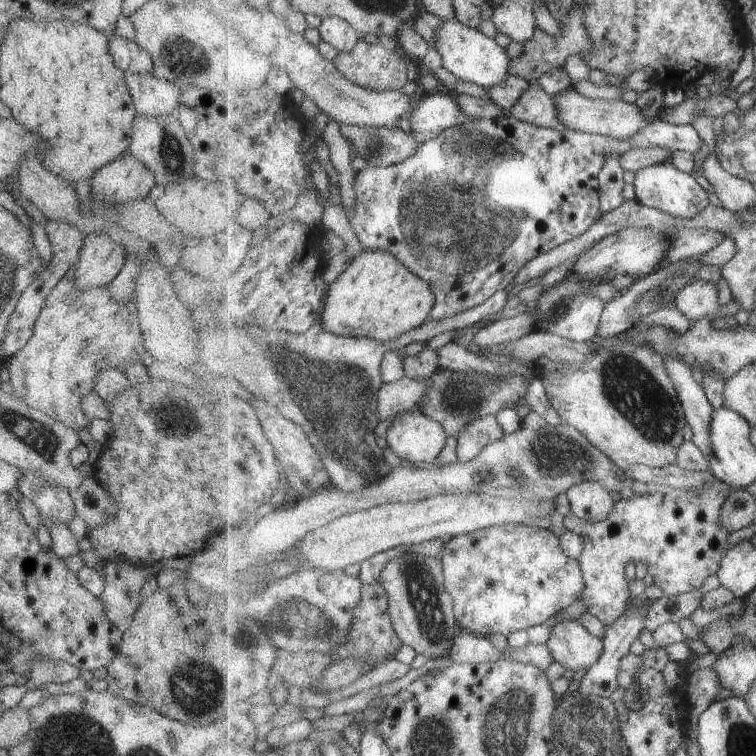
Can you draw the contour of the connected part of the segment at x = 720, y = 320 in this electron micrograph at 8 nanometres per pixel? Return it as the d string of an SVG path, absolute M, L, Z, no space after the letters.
M705 280L695 281L679 290L674 302L692 324L701 318L710 318L717 326L723 326L733 322L733 316L741 310L741 304L734 298L726 305L720 305L715 282Z

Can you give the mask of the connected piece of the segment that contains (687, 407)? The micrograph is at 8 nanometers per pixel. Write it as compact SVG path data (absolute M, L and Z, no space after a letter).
M667 356L664 360L694 433L692 440L709 458L714 453L711 448L711 420L716 408L711 404L702 384L695 380L693 370L685 360L677 356Z

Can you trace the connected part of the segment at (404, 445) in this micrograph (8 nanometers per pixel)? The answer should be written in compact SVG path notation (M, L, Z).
M413 409L395 416L386 432L387 446L392 452L406 464L418 466L433 466L447 438L442 422Z

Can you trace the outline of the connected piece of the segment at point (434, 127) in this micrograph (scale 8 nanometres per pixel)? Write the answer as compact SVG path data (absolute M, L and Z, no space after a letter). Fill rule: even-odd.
M452 92L420 94L408 119L411 134L418 143L437 138L451 126L464 121L460 103Z

